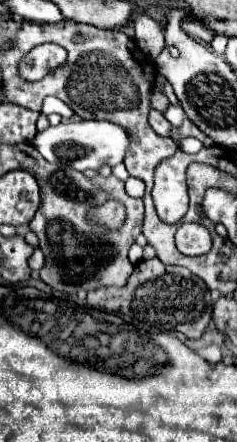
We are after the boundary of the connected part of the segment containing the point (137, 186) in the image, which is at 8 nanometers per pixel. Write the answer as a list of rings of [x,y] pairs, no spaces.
[[[128,177],[128,181],[126,181],[126,193],[134,195],[134,197],[142,197],[144,195],[144,183],[142,183],[142,179]]]

